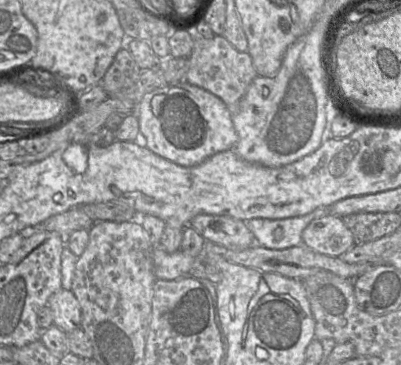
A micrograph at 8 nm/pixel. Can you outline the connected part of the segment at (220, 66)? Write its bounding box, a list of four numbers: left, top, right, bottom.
[185,36,257,115]

